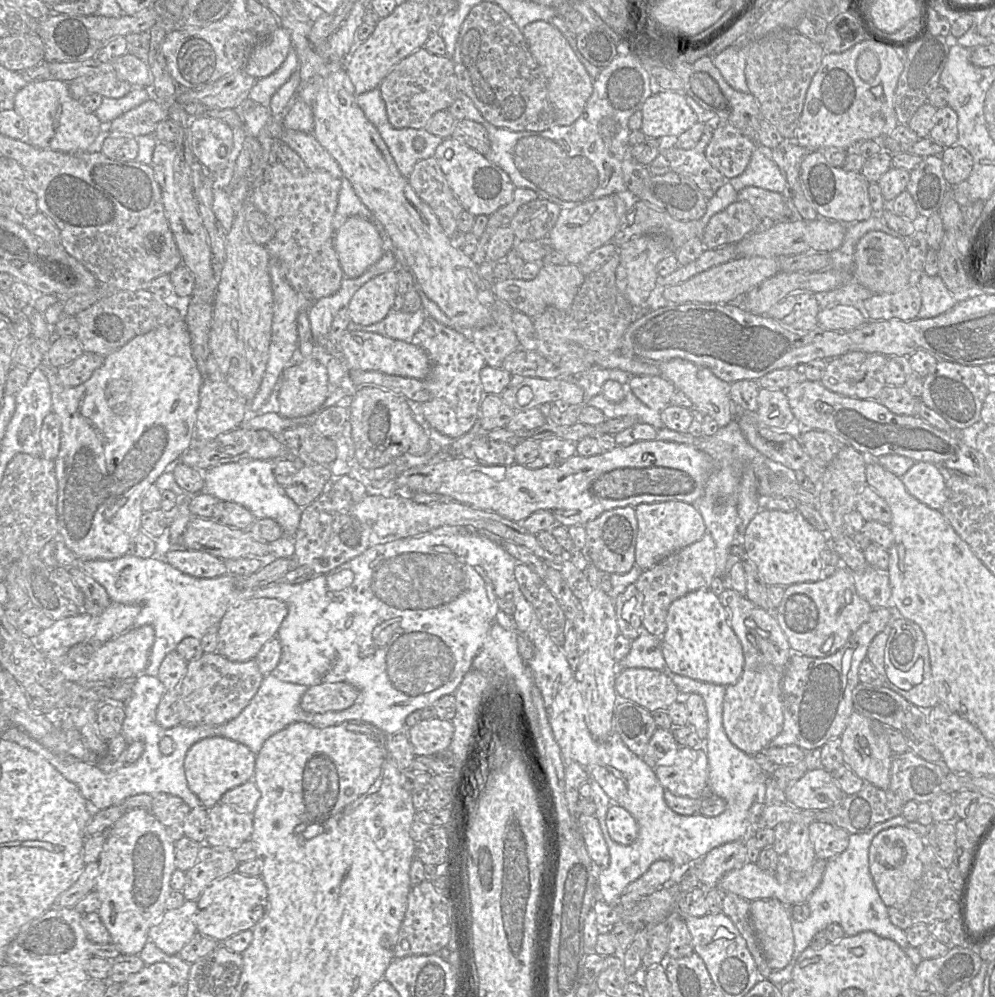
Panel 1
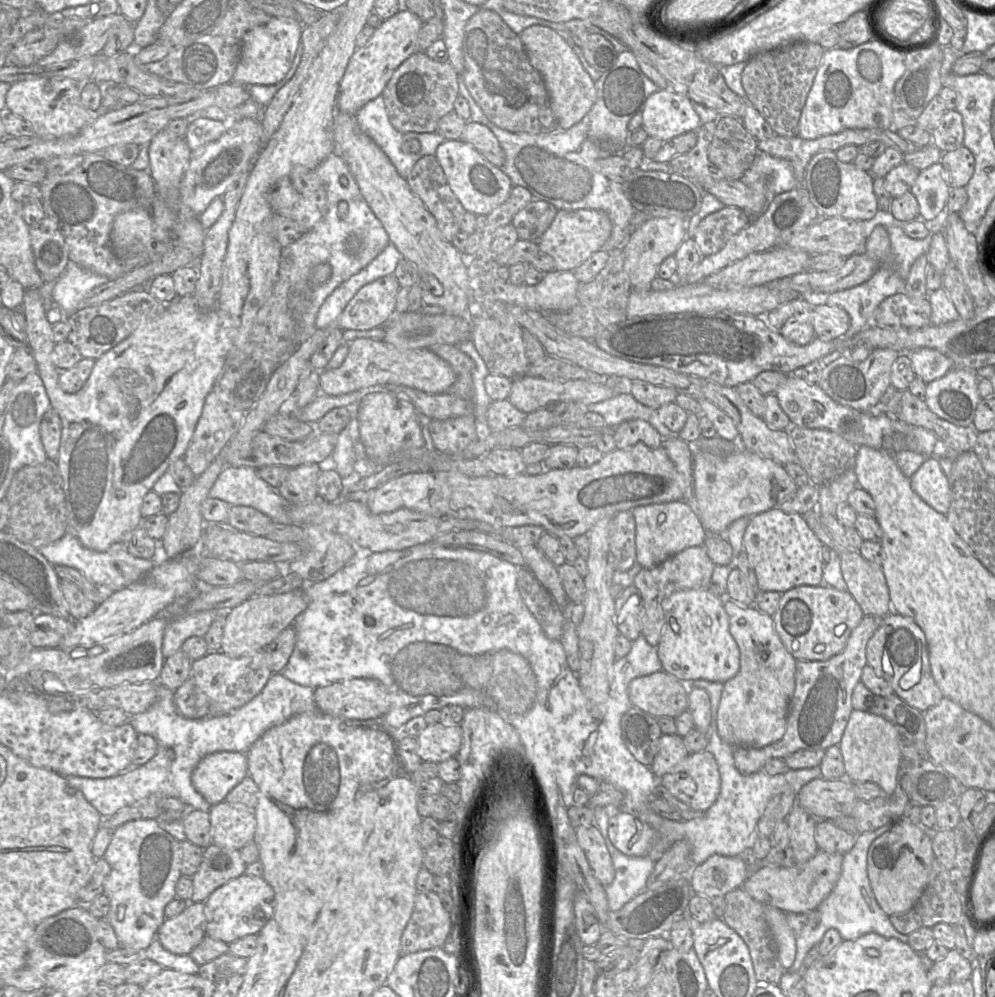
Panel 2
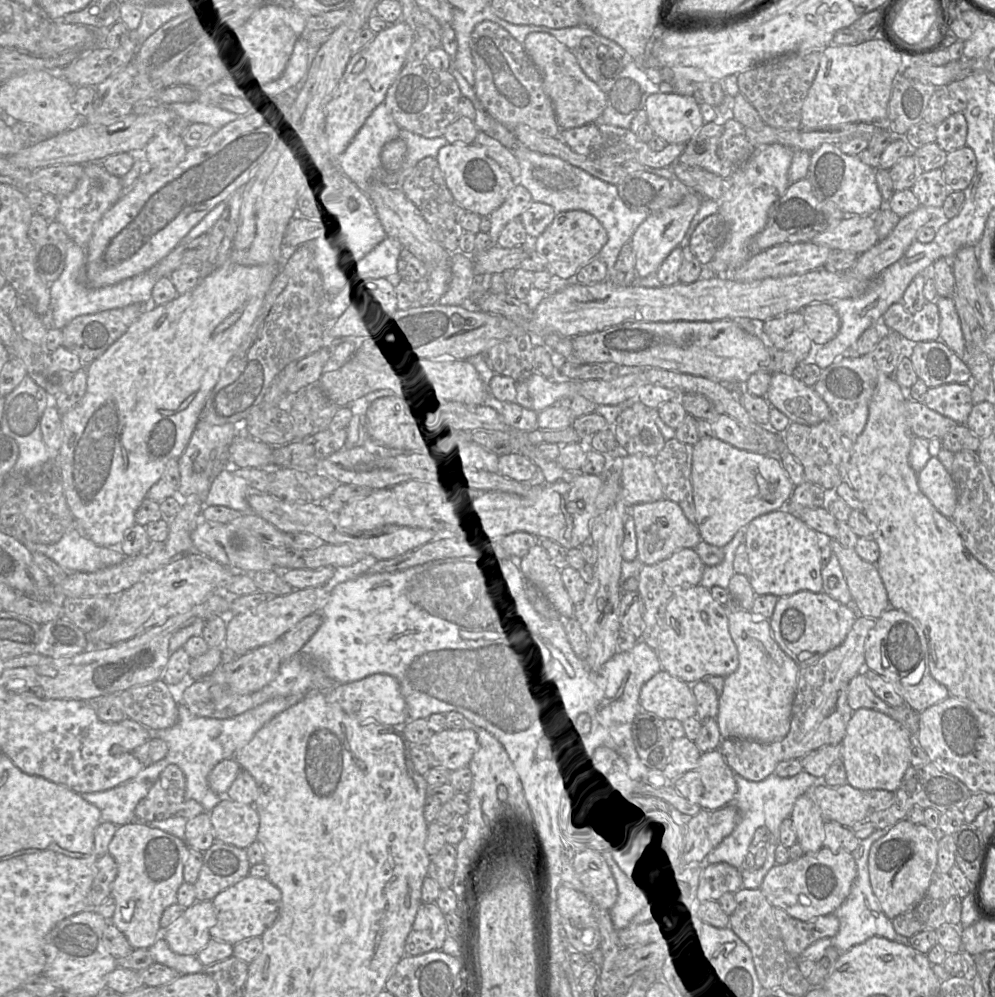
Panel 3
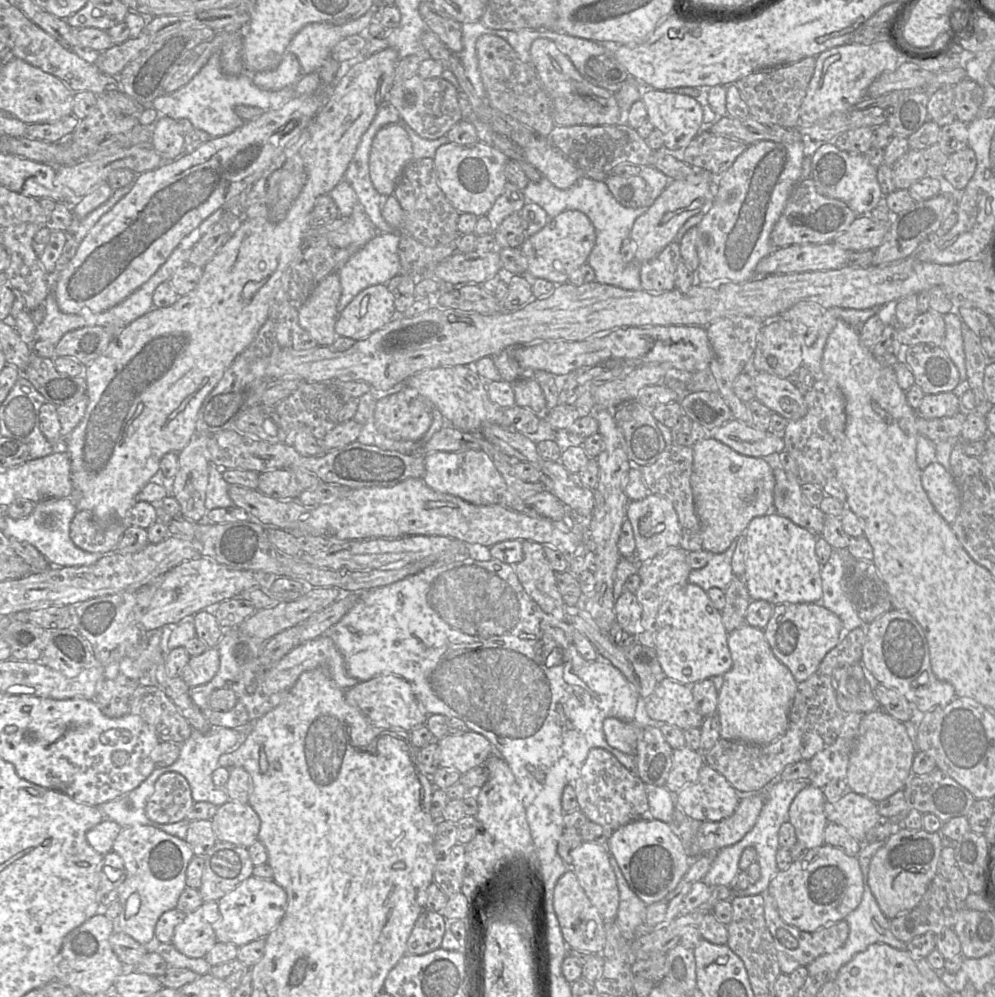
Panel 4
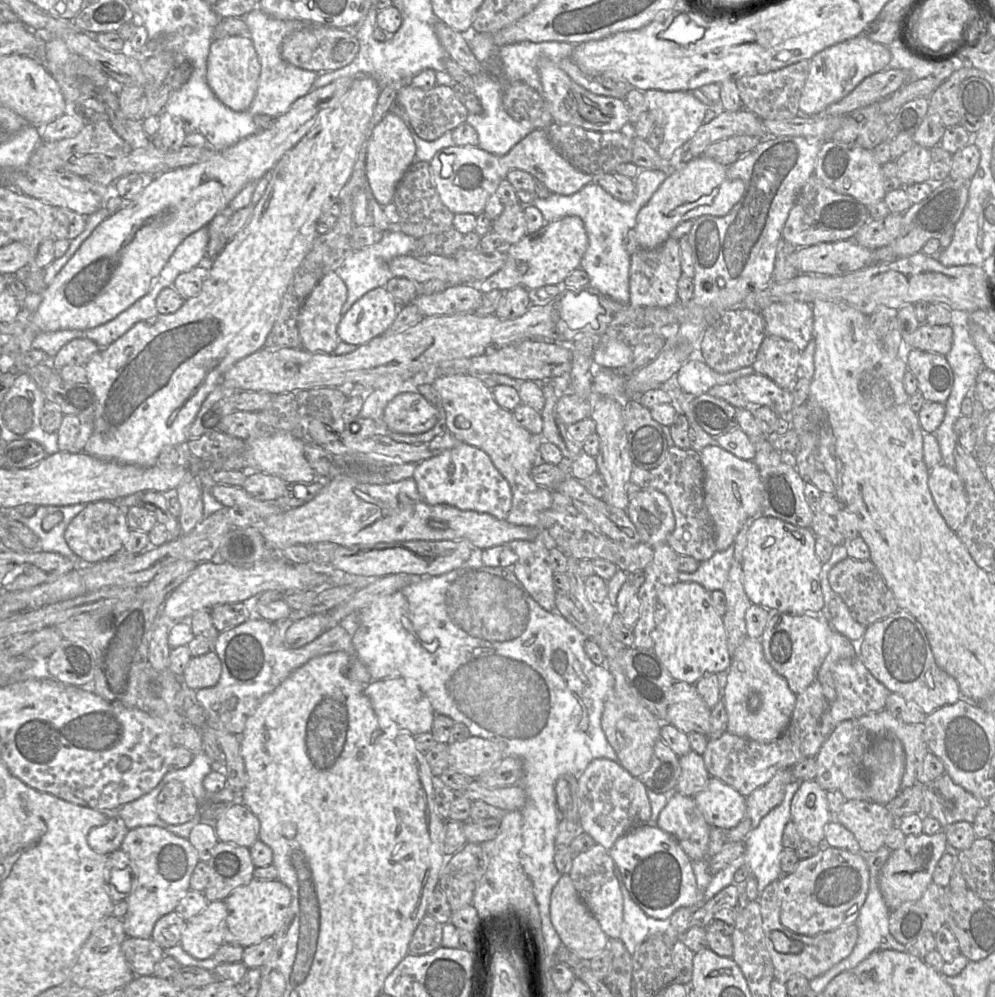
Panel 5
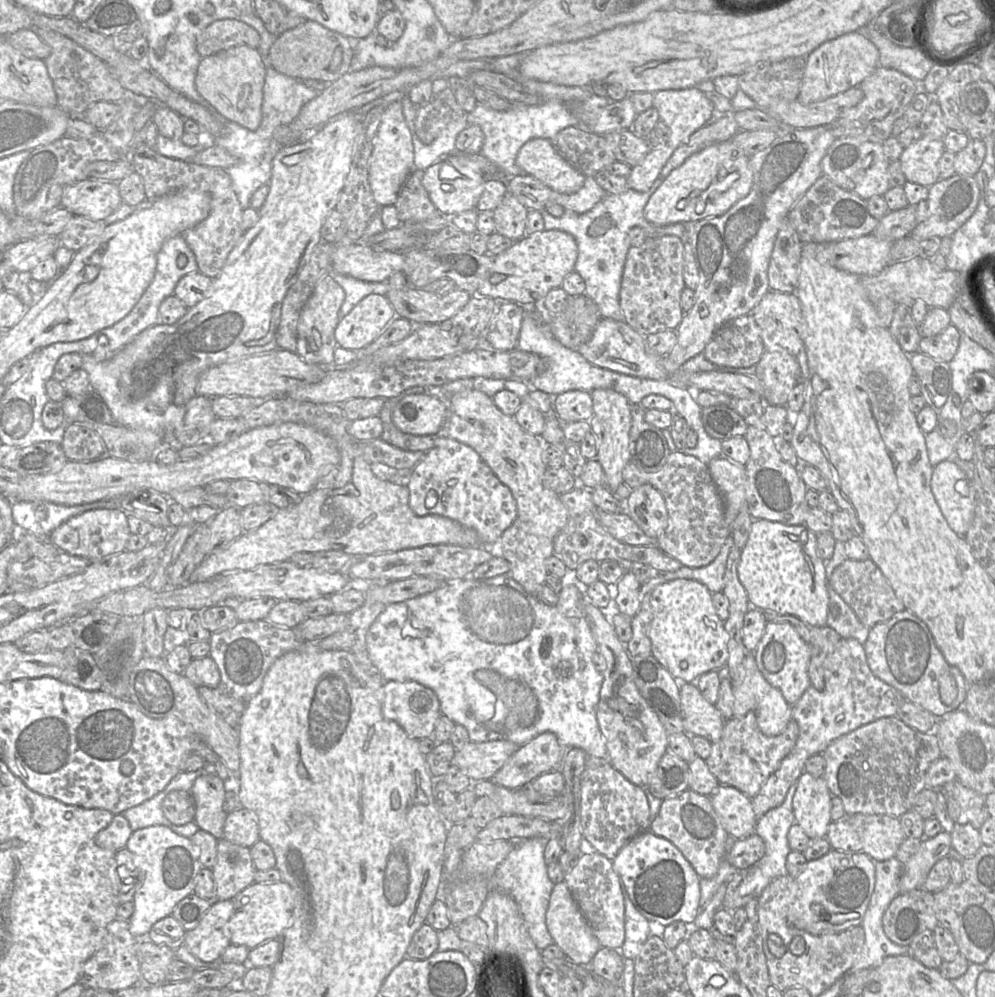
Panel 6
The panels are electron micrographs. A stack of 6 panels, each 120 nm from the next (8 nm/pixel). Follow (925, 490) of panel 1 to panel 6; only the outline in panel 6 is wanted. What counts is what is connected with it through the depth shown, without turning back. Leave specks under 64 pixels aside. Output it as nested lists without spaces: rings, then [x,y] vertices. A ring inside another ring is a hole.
[[[947,459],[934,466],[931,489],[949,527],[964,537],[975,515],[973,480],[954,461]]]

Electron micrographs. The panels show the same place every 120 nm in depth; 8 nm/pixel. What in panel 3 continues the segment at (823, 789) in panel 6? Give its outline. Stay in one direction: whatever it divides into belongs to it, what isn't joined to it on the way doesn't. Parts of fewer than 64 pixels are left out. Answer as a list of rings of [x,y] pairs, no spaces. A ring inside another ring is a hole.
[[[810,793],[796,800],[790,819],[796,833],[797,843],[805,853],[814,853],[823,847],[825,820]]]

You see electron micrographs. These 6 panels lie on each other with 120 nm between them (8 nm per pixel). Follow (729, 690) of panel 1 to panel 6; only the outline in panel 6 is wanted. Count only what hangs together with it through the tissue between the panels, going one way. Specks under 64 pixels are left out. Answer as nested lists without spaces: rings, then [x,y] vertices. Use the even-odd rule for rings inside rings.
[[[748,652],[741,666],[741,674],[736,681],[731,681],[734,694],[733,718],[742,718],[748,712],[753,712],[756,716],[756,722],[759,730],[766,736],[777,736],[784,731],[792,719],[792,706],[789,705],[782,693],[770,685],[759,671],[754,652]]]

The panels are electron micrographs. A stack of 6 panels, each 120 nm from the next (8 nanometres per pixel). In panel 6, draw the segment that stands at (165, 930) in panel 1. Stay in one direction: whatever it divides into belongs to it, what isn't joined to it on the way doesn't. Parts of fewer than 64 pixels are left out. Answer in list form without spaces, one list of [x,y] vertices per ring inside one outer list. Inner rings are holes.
[[[212,900],[199,924],[185,933],[184,946],[199,960],[217,963],[230,945],[229,920],[233,914],[232,900]]]

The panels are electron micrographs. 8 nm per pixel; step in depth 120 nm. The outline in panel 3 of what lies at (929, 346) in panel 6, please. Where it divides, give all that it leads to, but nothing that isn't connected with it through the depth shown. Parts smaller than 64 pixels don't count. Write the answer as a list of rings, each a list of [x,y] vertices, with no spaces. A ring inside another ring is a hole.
[[[897,302],[882,316],[882,337],[892,331],[915,343],[936,341],[939,327],[940,315],[935,302],[926,302],[916,313],[909,313],[901,302]]]

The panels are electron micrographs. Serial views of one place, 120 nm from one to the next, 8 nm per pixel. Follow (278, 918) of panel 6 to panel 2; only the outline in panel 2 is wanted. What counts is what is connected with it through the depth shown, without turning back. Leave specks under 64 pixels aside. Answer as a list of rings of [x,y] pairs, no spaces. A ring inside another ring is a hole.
[[[241,875],[216,889],[204,902],[207,936],[227,944],[258,934],[274,913],[275,893],[263,877]]]

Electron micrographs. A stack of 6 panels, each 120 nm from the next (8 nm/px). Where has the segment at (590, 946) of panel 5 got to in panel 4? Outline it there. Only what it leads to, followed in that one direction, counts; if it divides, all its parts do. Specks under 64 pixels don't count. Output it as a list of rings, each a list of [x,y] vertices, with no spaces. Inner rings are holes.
[[[571,868],[558,879],[554,888],[553,904],[565,942],[581,952],[601,954],[606,942],[605,922],[590,902]]]

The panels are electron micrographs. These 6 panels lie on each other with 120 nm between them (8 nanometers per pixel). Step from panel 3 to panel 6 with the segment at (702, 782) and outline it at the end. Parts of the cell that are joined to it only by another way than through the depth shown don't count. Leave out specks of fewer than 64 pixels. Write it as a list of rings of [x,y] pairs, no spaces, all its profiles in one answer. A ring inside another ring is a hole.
[[[720,784],[710,798],[728,835],[743,839],[755,833],[758,819],[752,807],[752,798],[724,784]]]

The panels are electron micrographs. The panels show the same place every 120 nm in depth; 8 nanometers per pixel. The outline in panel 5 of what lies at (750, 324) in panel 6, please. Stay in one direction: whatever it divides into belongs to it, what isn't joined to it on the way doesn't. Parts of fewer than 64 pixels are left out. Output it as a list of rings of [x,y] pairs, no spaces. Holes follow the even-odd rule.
[[[745,308],[730,309],[706,328],[699,340],[697,356],[718,373],[732,372],[754,363],[765,336],[765,321],[760,313]]]

